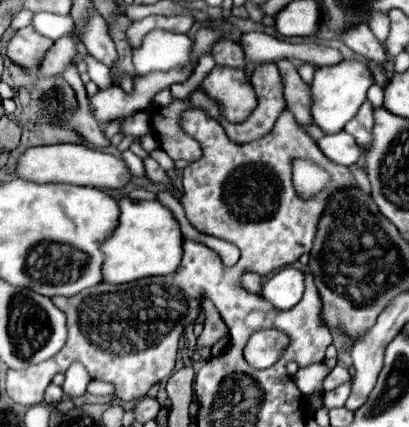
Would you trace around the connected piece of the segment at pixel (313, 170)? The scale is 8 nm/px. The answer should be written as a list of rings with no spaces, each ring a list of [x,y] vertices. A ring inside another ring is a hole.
[[[308,160],[294,162],[294,186],[302,198],[310,198],[316,192],[320,192],[326,186],[328,178],[330,176],[320,166],[316,166]]]

